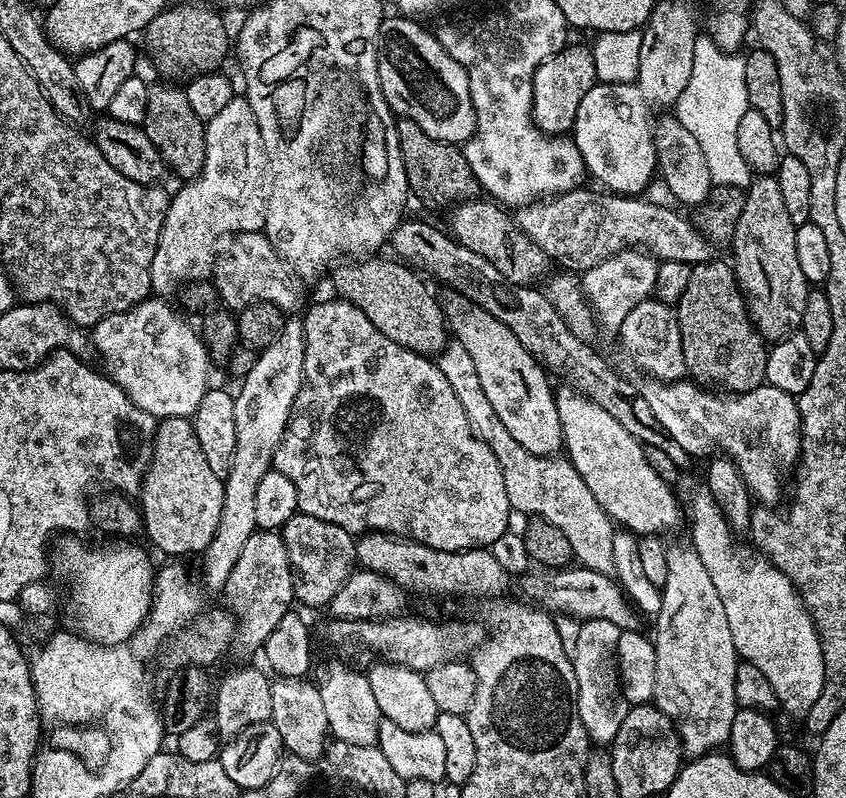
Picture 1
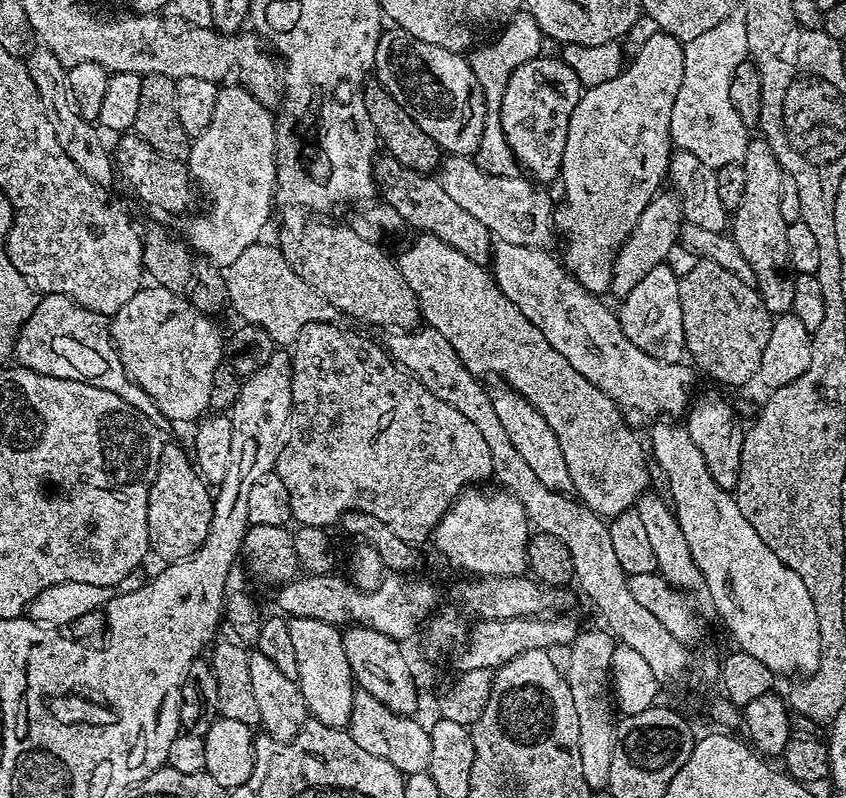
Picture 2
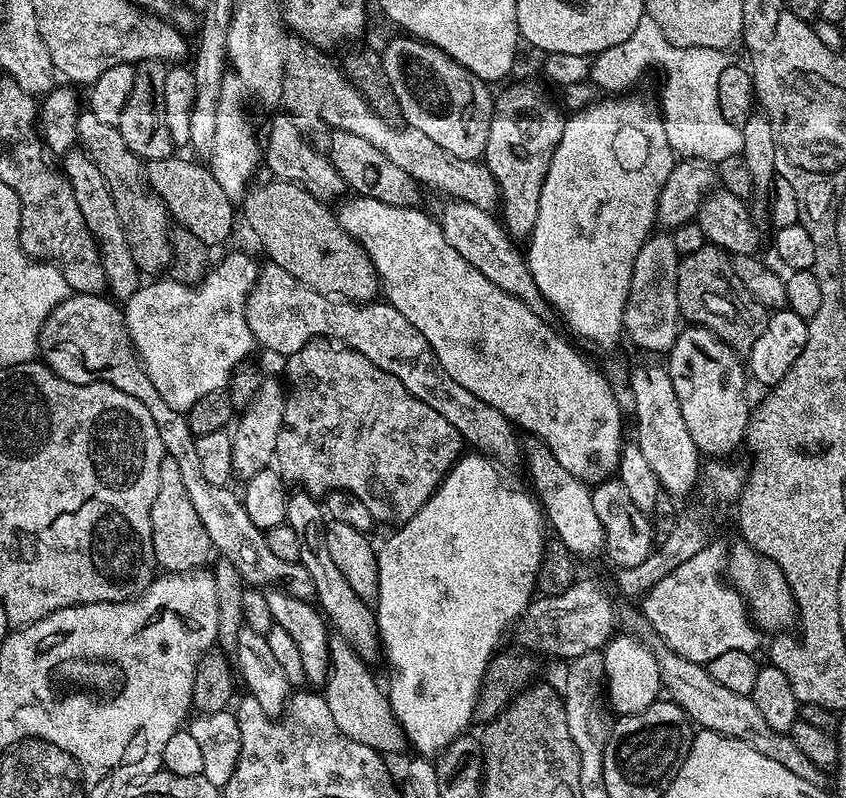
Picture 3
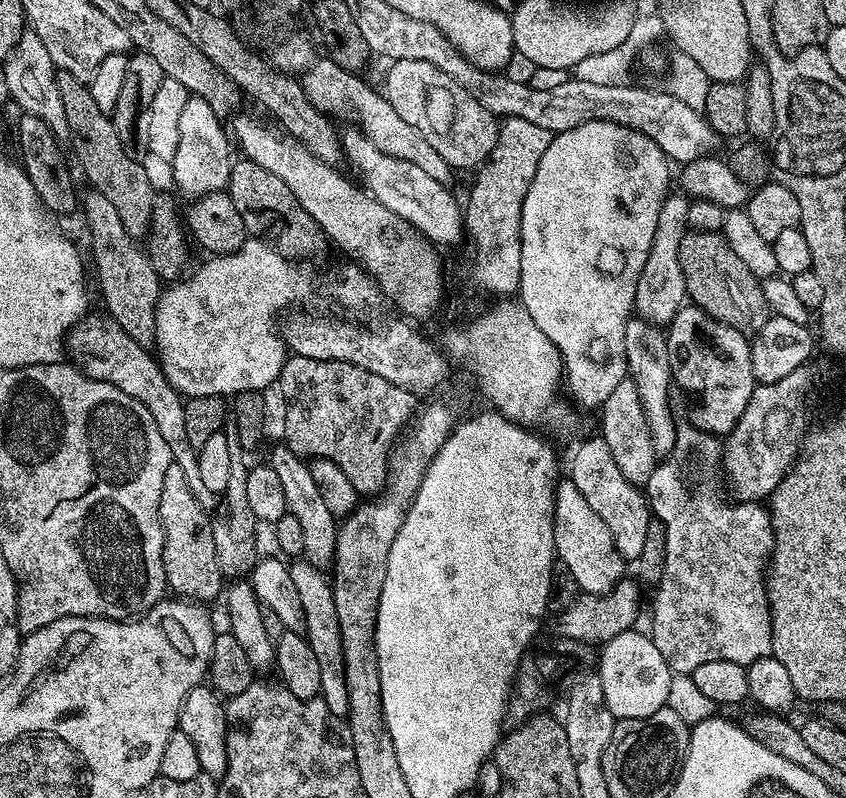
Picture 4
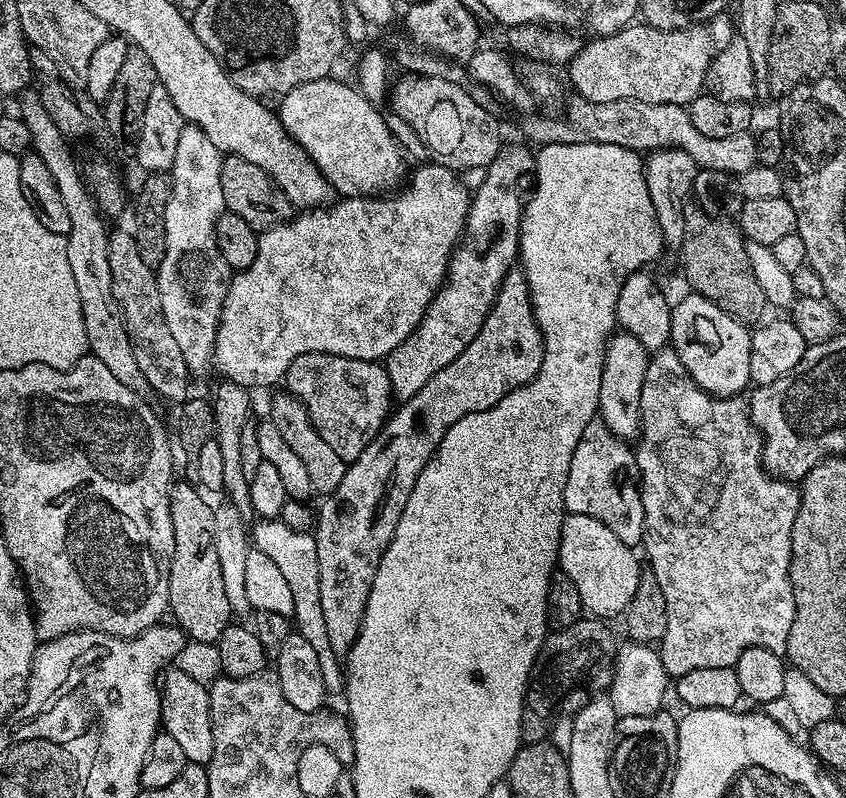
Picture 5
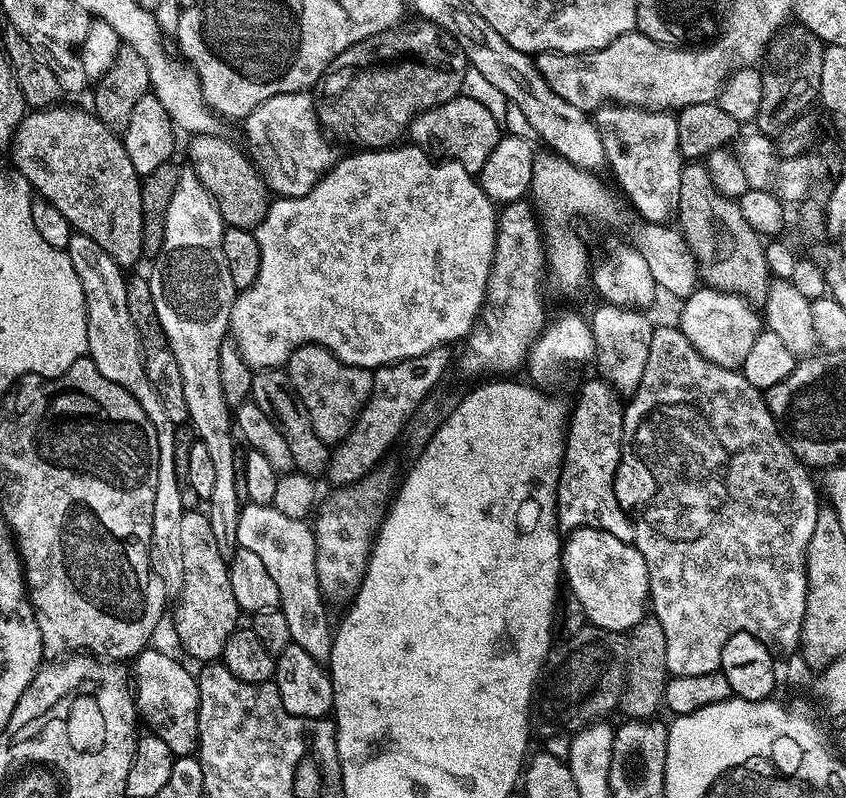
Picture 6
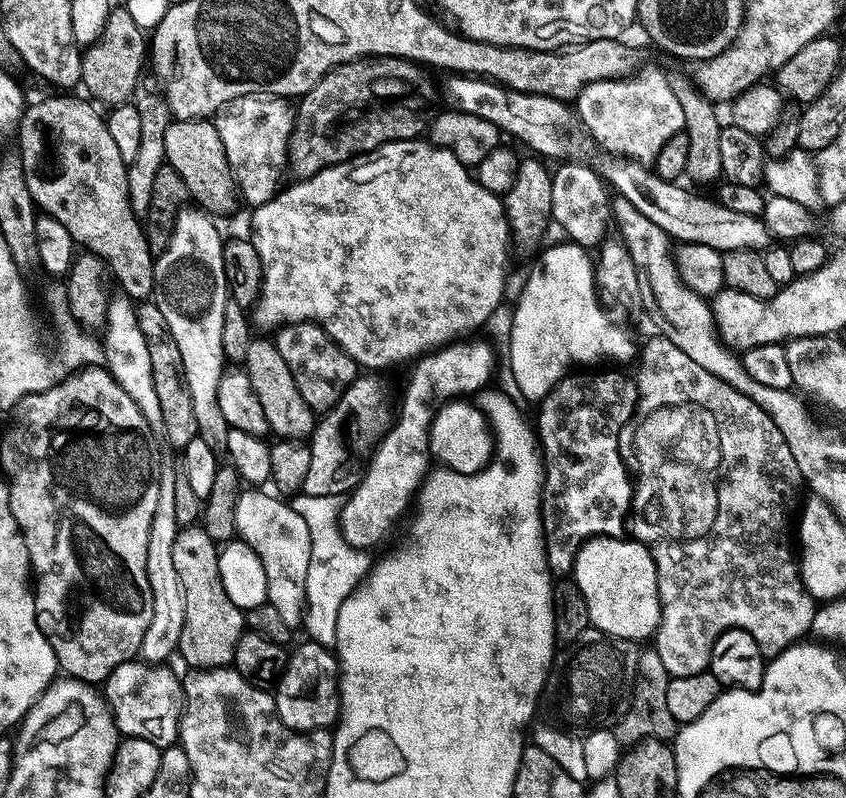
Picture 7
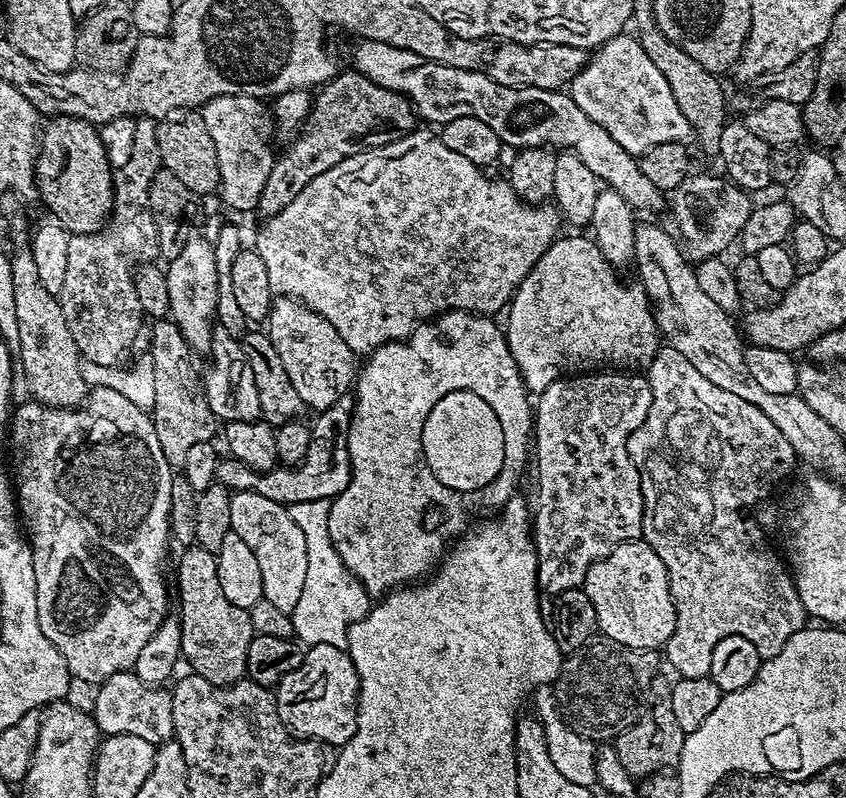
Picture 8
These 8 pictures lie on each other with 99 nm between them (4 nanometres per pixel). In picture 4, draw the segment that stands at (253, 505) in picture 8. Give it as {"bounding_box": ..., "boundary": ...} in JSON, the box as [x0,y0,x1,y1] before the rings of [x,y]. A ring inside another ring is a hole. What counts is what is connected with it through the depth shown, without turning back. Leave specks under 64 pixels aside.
{"bounding_box":[288,558,348,718],"boundary":[[[296,558],[288,564],[290,579],[298,593],[304,615],[303,636],[310,642],[310,650],[318,657],[318,666],[322,666],[322,682],[319,699],[330,706],[335,716],[344,718],[348,715],[348,695],[344,681],[344,663],[342,662],[342,640],[338,630],[338,614],[334,614],[332,581],[321,569],[306,559]]]}

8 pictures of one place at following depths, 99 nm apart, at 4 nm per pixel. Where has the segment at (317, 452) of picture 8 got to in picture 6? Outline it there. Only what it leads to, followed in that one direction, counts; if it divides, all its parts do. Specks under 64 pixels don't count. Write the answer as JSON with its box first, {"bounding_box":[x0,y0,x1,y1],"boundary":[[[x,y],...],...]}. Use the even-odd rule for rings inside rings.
{"bounding_box":[326,347,452,486],"boundary":[[[447,347],[435,348],[418,358],[406,358],[396,364],[372,372],[372,393],[364,403],[347,436],[331,449],[326,477],[332,486],[347,486],[361,480],[377,467],[388,452],[388,447],[400,436],[408,419],[420,408],[420,403],[436,388],[444,376],[452,356]]]}

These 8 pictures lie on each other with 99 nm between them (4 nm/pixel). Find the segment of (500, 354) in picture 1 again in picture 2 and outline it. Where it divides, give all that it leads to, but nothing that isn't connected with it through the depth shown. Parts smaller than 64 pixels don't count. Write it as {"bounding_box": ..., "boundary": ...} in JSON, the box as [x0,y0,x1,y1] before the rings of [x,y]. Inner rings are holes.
{"bounding_box":[490,386,573,494],"boundary":[[[499,386],[491,389],[490,399],[494,406],[494,414],[498,414],[498,422],[502,422],[502,430],[513,444],[514,450],[522,454],[526,466],[534,470],[534,474],[544,486],[550,486],[550,490],[565,494],[573,491],[570,469],[566,466],[566,458],[562,458],[562,446],[558,446],[558,438],[554,438],[554,430],[542,418],[542,414],[530,403],[521,392],[515,392],[513,388]]]}

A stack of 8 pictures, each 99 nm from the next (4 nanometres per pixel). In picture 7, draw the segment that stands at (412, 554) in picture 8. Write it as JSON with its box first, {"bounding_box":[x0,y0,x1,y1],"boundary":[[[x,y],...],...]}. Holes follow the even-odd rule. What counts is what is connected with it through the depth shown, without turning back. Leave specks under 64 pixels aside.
{"bounding_box":[340,342,491,549],"boundary":[[[453,342],[415,361],[416,369],[404,392],[404,405],[401,408],[399,405],[392,427],[372,453],[360,485],[352,489],[340,513],[340,528],[354,547],[371,549],[371,544],[378,543],[391,530],[392,523],[404,511],[409,511],[420,485],[430,471],[429,425],[438,402],[467,397],[467,392],[479,393],[487,385],[484,383],[491,378],[491,346],[464,343],[468,342]]]}

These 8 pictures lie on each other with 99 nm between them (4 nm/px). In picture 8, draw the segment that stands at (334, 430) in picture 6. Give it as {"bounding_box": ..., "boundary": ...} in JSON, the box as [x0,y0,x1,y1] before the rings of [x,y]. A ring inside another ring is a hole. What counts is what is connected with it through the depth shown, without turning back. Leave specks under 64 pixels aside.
{"bounding_box":[266,296,358,413],"boundary":[[[276,296],[266,321],[266,333],[305,409],[316,408],[317,413],[322,413],[349,395],[358,375],[358,356],[342,342],[342,334],[338,334],[322,314],[310,310],[301,300]]]}

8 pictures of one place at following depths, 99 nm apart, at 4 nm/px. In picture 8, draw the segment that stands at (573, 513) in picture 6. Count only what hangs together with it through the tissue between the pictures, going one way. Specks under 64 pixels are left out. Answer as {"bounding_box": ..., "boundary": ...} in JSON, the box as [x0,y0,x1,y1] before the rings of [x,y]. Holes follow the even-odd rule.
{"bounding_box":[534,370,650,597],"boundary":[[[596,370],[593,376],[572,374],[567,378],[555,380],[546,390],[539,393],[534,404],[534,468],[536,464],[536,504],[534,500],[534,539],[536,541],[536,583],[541,593],[549,597],[561,596],[567,588],[581,587],[581,578],[590,570],[594,562],[609,556],[613,550],[628,540],[639,540],[644,534],[644,499],[640,485],[640,472],[628,453],[628,439],[642,422],[646,422],[646,414],[650,414],[650,382],[644,374],[625,374],[620,370]]]}

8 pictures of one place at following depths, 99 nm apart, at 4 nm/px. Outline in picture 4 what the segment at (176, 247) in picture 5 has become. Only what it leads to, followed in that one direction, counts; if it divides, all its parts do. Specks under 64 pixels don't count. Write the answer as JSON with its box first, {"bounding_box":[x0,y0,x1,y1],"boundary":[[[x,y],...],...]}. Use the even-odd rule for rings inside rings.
{"bounding_box":[170,94,234,198],"boundary":[[[195,94],[189,95],[178,121],[178,150],[174,150],[170,168],[172,168],[173,182],[186,195],[192,196],[191,198],[199,198],[207,196],[209,192],[227,189],[234,163],[233,145],[230,143],[225,125],[223,128],[220,124],[223,124],[221,117],[216,115],[210,102]]]}

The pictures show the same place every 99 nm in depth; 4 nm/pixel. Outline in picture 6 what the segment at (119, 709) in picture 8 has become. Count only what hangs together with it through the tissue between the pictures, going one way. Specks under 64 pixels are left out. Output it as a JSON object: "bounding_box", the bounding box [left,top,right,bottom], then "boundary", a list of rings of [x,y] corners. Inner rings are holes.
{"bounding_box":[130,646,198,757],"boundary":[[[149,646],[134,658],[130,672],[134,677],[134,699],[141,721],[148,723],[147,731],[162,738],[170,746],[173,757],[191,756],[197,751],[198,738],[198,686],[196,676],[188,673],[178,661],[155,646]]]}

